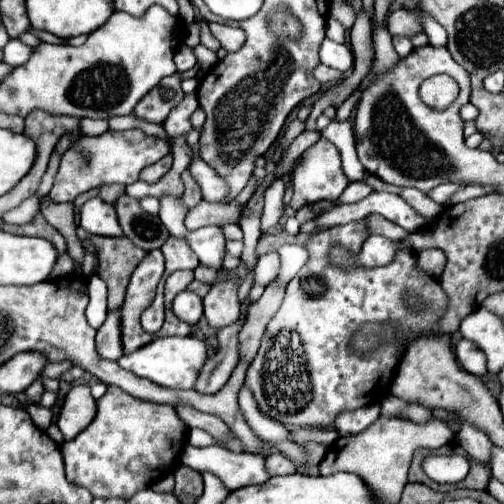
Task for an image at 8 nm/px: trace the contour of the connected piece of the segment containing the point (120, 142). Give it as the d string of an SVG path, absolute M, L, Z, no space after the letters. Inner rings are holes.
M140 129L130 131L106 131L98 137L82 135L72 147L62 155L62 163L58 175L54 179L54 187L50 191L50 199L54 203L66 203L100 185L130 185L138 181L138 173L146 167L162 159L170 153L170 143L160 137L150 137Z

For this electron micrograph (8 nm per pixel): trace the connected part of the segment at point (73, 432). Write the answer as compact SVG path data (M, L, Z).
M74 385L64 397L56 425L60 427L66 441L74 439L84 431L96 417L96 401L90 395L90 385Z

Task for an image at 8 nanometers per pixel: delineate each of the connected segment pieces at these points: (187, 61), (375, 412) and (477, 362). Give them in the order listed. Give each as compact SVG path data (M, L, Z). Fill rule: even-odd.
M182 45L176 55L174 55L174 63L178 67L178 71L190 71L196 67L196 55L192 51L192 47L188 45Z
M380 405L362 407L356 411L344 411L336 417L334 427L340 431L340 435L356 435L364 431L370 423L374 423L380 415Z
M462 339L456 345L456 359L468 373L486 375L486 357L484 357L482 349L478 349L478 345L474 345L472 341Z

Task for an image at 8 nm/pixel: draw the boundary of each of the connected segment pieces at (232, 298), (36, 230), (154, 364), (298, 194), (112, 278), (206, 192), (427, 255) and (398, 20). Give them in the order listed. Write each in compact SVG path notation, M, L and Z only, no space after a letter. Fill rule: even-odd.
M232 279L218 281L210 287L208 295L202 299L204 317L208 319L210 327L222 329L232 325L240 315L240 301L238 301L238 287Z
M38 215L28 225L4 225L2 229L8 231L8 233L16 233L16 235L38 235L38 237L44 237L44 239L52 241L58 247L58 253L62 253L62 247L60 247L62 237L60 237L60 233L42 215Z
M192 335L188 337L169 336L160 337L154 343L148 343L144 347L140 347L138 351L130 353L130 355L122 355L118 359L118 365L126 371L132 371L138 377L150 379L162 387L170 389L194 389L198 371L204 367L206 363L206 343L198 337Z
M324 137L304 153L302 165L294 171L294 197L290 207L300 209L322 199L338 199L348 185L338 149Z
M94 237L98 257L98 277L108 285L108 311L116 311L124 301L124 291L132 271L146 257L146 251L136 249L126 237Z
M194 159L188 167L188 171L192 173L192 177L196 179L196 183L200 185L202 189L202 197L206 201L216 201L216 203L222 203L224 197L228 195L228 187L226 187L226 181L220 179L216 175L214 169L208 167L208 163L202 163L202 159Z
M426 249L418 253L418 265L432 277L438 277L446 265L446 255L438 249Z
M398 9L392 15L388 15L388 31L392 35L400 37L414 37L422 33L422 23L420 23L420 13L422 11L408 11L408 9Z

